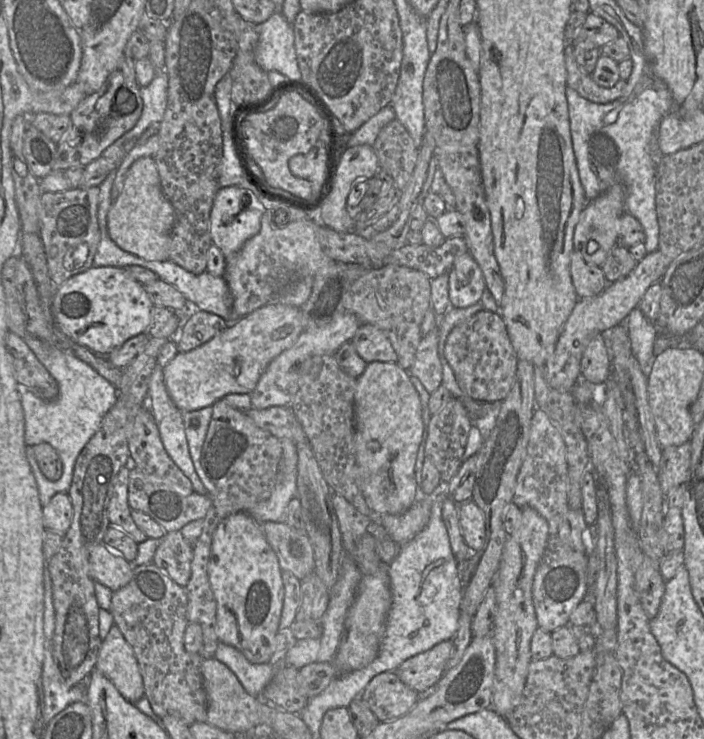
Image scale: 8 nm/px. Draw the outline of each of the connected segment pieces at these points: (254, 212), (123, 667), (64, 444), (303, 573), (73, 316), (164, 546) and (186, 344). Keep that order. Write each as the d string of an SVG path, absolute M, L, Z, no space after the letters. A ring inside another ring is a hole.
M228 186L217 192L210 213L210 234L213 245L220 249L225 258L237 253L247 240L259 232L264 209L257 196L261 196L257 187L249 190Z
M116 625L111 627L102 641L95 670L106 676L130 703L144 697L143 679L137 659Z
M25 335L24 340L56 380L59 389L58 396L53 400L46 400L31 389L22 389L20 394L25 421L26 458L38 486L40 503L45 506L56 493L68 492L77 457L99 429L106 413L115 405L118 390L90 365L55 343L41 341L32 335ZM43 442L50 444L61 458L63 471L57 481L47 479L36 461L32 446Z
M267 521L261 527L277 555L281 573L290 571L302 581L314 572L314 551L305 531L298 531L287 522Z
M92 266L56 288L52 301L55 325L68 338L92 352L107 356L130 338L147 333L153 304L144 286L126 268Z
M181 531L166 532L161 538L152 563L176 584L186 587L191 576L193 544L188 543Z
M193 311L180 321L180 331L176 338L178 352L193 350L211 340L229 323L222 317L202 311Z

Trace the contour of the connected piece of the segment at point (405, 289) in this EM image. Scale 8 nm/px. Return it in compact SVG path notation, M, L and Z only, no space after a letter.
M395 264L370 269L355 280L344 295L346 312L356 315L362 323L381 329L389 338L397 355L397 364L409 370L413 364L417 347L421 340L421 323L431 304L431 279L423 272Z

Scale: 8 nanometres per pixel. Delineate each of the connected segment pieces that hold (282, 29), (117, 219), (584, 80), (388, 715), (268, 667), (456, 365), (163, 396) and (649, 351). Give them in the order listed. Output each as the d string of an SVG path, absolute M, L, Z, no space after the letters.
M281 11L256 25L259 34L255 60L266 72L278 71L291 79L302 79L295 50L293 26Z
M142 157L130 167L123 189L112 203L107 216L110 238L124 251L147 261L169 260L171 232L175 224L175 210L160 185L160 177L153 157Z
M567 43L565 46L564 56L567 69L567 87L577 91L580 96L596 104L607 104L623 96L626 81L620 79L611 88L597 85L592 77L577 64L571 43Z
M395 671L376 675L360 697L380 723L406 715L420 700L420 694L408 687Z
M218 642L214 658L229 667L245 691L253 697L261 696L262 691L275 673L275 668L271 662L252 663L240 650L222 642Z
M483 309L453 328L446 340L445 357L459 387L472 399L495 402L503 401L508 395L518 358L500 315Z
M157 366L149 377L148 395L151 398L151 411L153 418L158 426L163 446L174 463L180 468L184 475L191 481L194 492L198 494L207 494L207 490L195 471L183 424L183 412L172 401L163 377L163 368Z
M639 307L634 308L625 320L633 356L638 360L642 373L648 377L655 360L654 341L660 330L648 320Z

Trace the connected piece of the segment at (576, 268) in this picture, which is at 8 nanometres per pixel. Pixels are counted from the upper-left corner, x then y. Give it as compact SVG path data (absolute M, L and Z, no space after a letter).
M576 251L571 255L570 273L579 299L597 296L608 285L602 269L586 264L581 254Z

